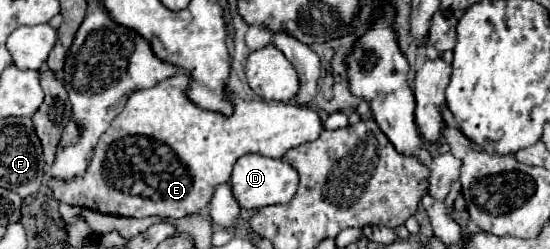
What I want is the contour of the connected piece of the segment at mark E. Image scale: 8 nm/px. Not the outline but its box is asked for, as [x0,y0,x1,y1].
[48,69,324,219]

